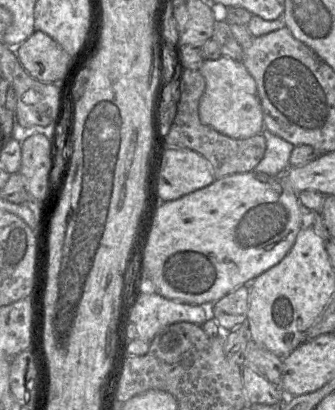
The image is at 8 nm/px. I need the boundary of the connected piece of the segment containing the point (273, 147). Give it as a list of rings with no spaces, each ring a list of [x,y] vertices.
[[[263,129],[262,135],[266,140],[266,150],[254,171],[271,176],[282,176],[290,167],[289,159],[294,145],[267,129]]]

